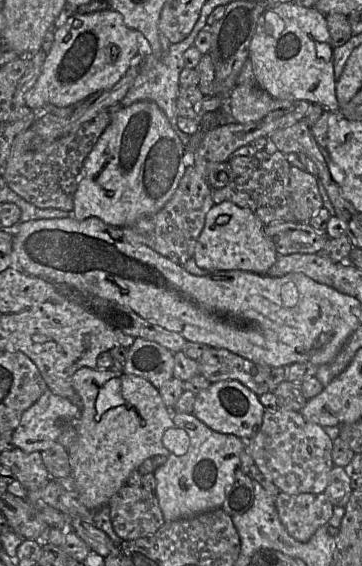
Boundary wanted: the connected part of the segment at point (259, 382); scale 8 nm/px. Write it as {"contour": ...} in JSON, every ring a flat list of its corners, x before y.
{"contour":[[207,348,198,362,199,374,210,383,237,380,260,396,269,392,271,368,243,358,223,348]]}

